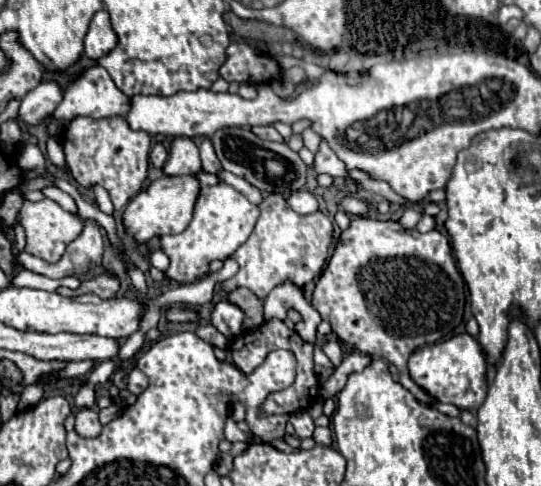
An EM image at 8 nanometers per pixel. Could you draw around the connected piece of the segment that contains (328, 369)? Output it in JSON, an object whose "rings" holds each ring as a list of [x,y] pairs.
{"rings":[[[315,345],[315,351],[313,351],[313,363],[315,363],[315,373],[317,373],[319,381],[325,381],[333,373],[333,369],[335,369],[333,363],[329,361],[329,357],[317,345]]]}

